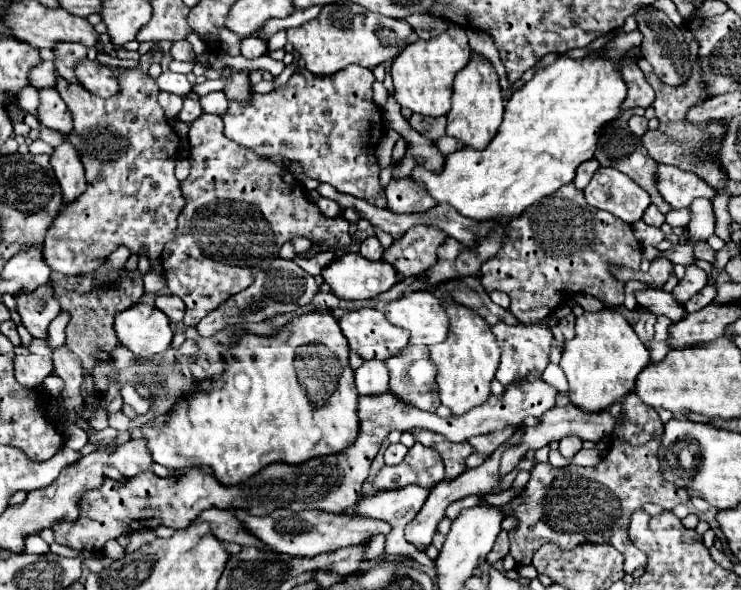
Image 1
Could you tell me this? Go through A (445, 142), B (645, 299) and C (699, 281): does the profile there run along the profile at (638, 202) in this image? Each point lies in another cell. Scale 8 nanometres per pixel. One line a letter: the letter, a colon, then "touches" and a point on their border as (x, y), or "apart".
A: apart
B: apart
C: apart

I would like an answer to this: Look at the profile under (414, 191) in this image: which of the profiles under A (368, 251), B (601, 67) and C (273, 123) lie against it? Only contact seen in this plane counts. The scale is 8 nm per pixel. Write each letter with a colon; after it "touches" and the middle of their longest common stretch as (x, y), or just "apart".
A: apart
B: touches (426, 188)
C: touches (385, 197)

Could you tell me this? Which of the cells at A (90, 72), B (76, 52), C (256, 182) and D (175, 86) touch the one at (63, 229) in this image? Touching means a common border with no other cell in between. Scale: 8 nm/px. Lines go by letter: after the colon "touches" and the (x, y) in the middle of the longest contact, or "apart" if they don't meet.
A: touches (100, 95)
B: touches (65, 77)
C: touches (176, 227)
D: touches (157, 85)

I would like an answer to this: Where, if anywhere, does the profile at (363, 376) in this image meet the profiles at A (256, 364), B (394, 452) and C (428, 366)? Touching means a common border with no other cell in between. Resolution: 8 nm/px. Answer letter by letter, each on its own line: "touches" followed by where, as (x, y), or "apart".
A: touches (355, 384)
B: apart
C: touches (388, 374)

